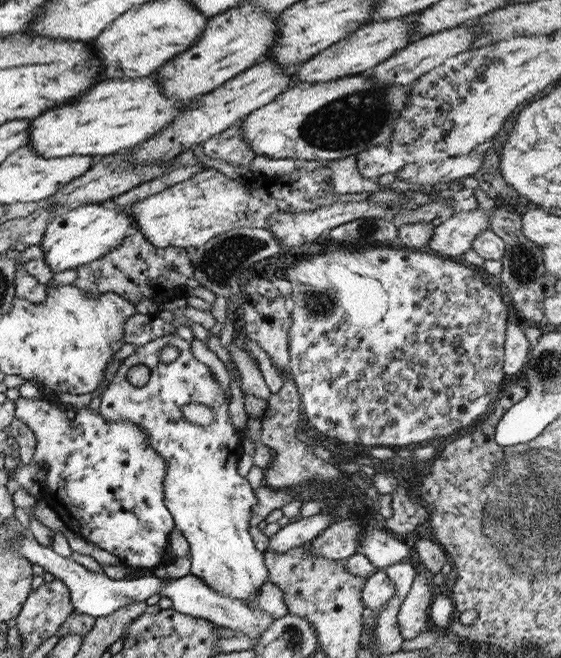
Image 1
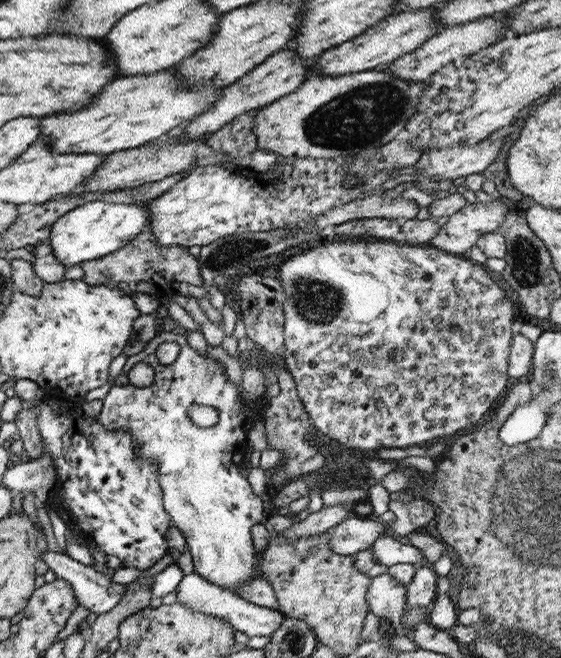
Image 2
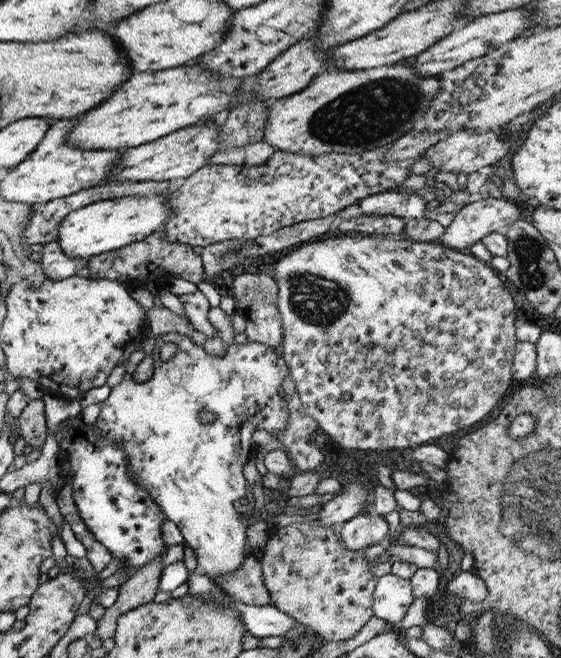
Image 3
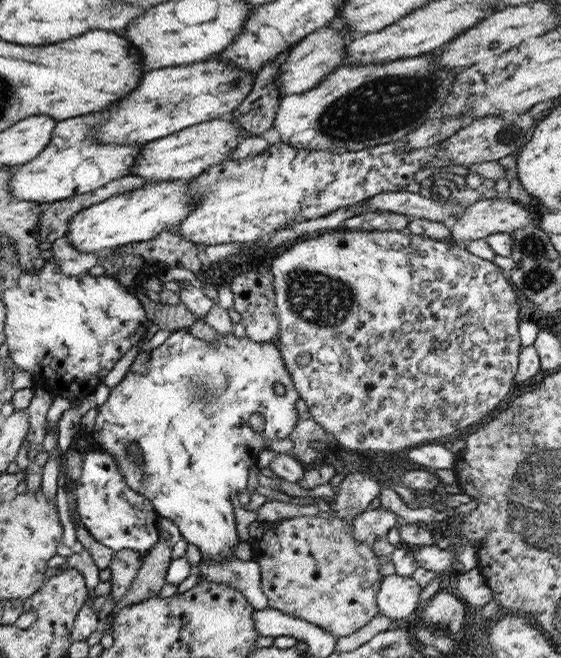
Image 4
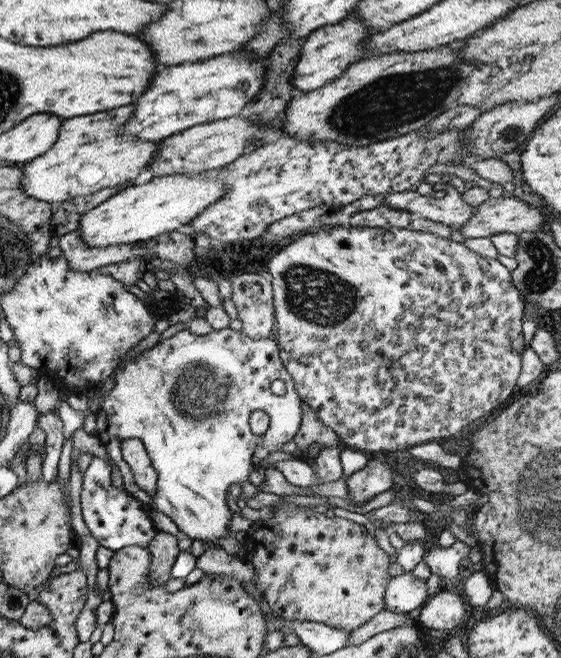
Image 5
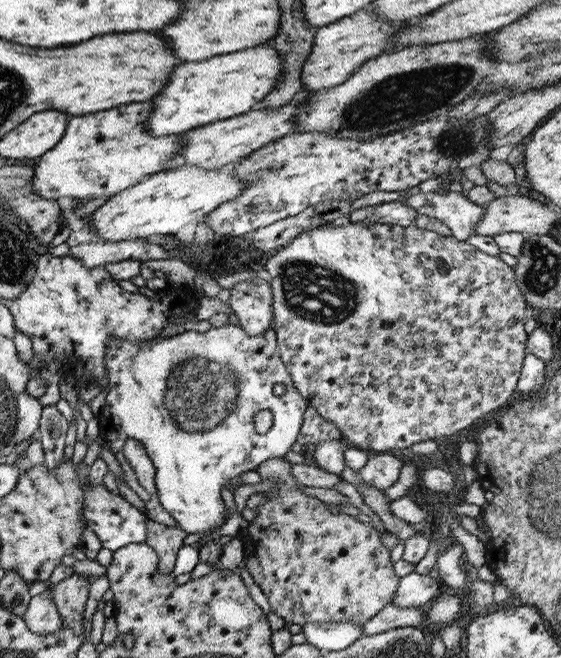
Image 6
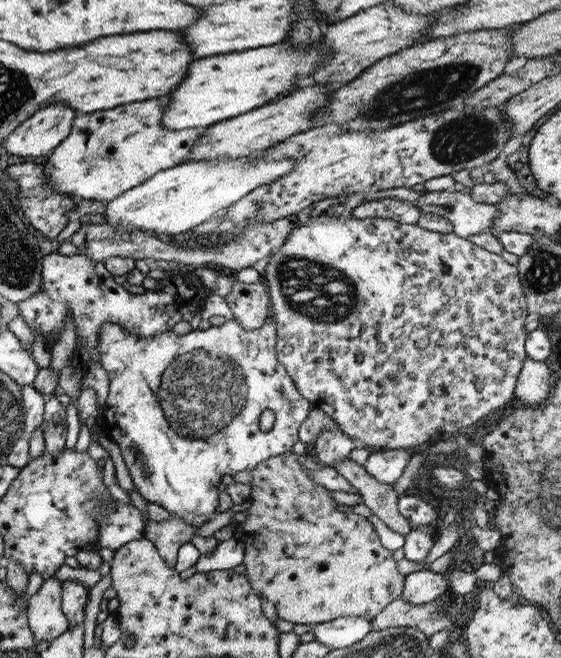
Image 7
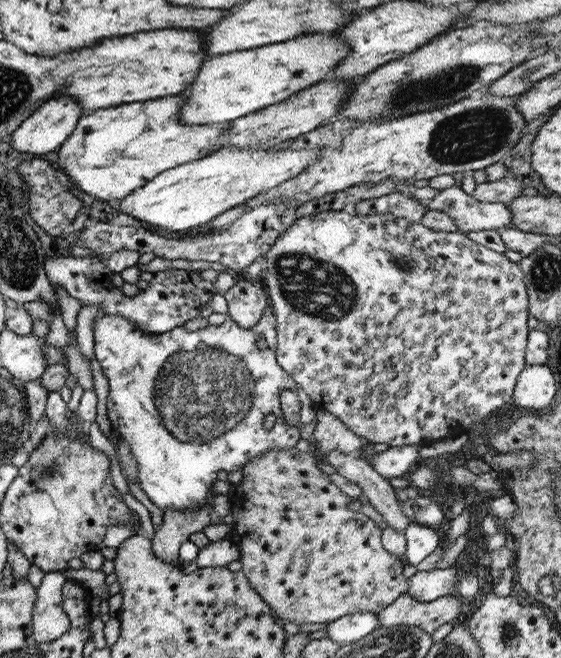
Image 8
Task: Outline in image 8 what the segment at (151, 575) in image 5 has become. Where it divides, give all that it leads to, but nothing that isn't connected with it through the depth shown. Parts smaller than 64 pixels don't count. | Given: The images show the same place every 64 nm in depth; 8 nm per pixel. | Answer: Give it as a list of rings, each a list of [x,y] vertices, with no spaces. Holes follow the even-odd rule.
[[[210,504],[188,511],[163,510],[161,524],[158,528],[153,528],[153,537],[150,539],[153,557],[165,563],[175,564],[181,543],[187,541],[190,534],[197,533],[210,524],[211,511]]]

